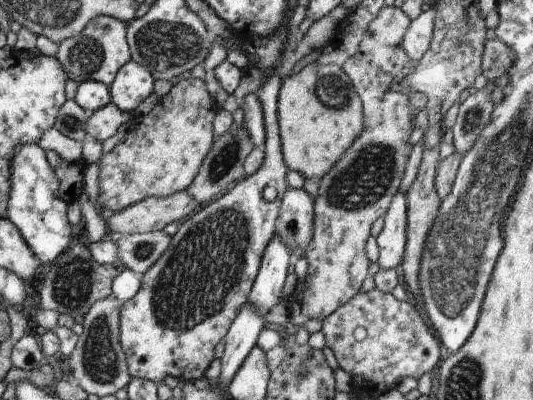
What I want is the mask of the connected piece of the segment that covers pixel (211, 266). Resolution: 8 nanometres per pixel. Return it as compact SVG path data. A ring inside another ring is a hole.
M286 30L265 39L242 41L249 59L253 58L257 69L265 73L263 86L255 93L263 108L265 130L264 160L261 167L249 177L238 181L226 194L213 201L197 206L184 222L178 223L177 232L170 236L167 249L161 257L143 274L140 286L135 295L120 304L118 311L118 340L123 350L130 379L137 378L155 383L161 382L165 376L171 376L182 382L192 383L204 376L211 363L215 345L225 337L231 322L246 302L247 294L253 285L260 266L262 253L270 239L274 236L275 220L282 202L282 196L288 188L284 166L278 125L276 122L276 99L280 78L267 76L281 62L284 50ZM272 185L277 189L277 197L273 202L262 198L263 188Z

